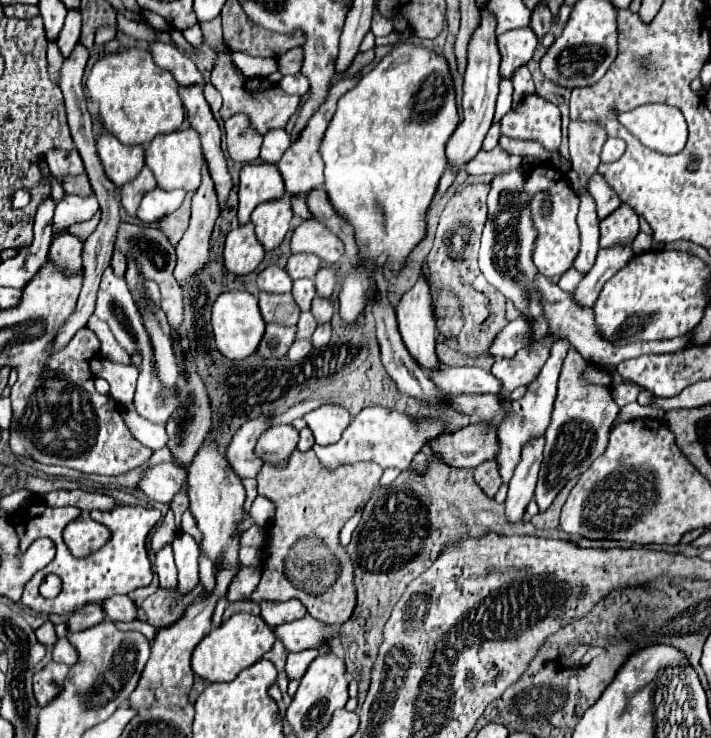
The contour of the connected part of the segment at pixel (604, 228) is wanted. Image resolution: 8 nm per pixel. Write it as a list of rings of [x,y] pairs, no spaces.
[[[622,204],[614,214],[600,222],[600,248],[628,246],[638,234],[638,214]]]

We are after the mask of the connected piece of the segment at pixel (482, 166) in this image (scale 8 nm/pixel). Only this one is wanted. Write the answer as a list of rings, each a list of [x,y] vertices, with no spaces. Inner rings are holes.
[[[497,145],[491,151],[480,150],[464,168],[468,174],[503,174],[522,166],[523,158],[510,155]]]

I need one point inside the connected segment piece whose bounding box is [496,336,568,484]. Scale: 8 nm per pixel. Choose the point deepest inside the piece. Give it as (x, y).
(529, 417)

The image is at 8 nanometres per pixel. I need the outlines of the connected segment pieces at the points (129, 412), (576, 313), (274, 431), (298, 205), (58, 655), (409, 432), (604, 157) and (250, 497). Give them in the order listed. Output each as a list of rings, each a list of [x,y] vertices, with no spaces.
[[[132,402],[122,406],[122,410],[126,414],[126,418],[124,418],[126,426],[132,430],[132,434],[138,436],[140,444],[148,446],[150,450],[158,450],[158,448],[162,448],[166,444],[166,430],[164,430],[164,426],[148,422],[146,418],[140,418],[140,414],[136,414],[136,408],[134,408]]]
[[[538,274],[536,278],[536,286],[542,292],[542,306],[544,306],[544,314],[550,322],[550,328],[554,334],[562,334],[570,340],[572,346],[578,348],[578,352],[586,358],[592,360],[600,366],[616,366],[618,362],[624,362],[628,358],[636,358],[642,354],[666,354],[666,352],[680,352],[690,344],[690,336],[682,336],[682,338],[670,338],[670,340],[662,340],[662,342],[634,342],[634,344],[624,344],[624,346],[612,346],[610,342],[606,342],[604,338],[600,338],[600,330],[596,330],[596,320],[590,308],[580,308],[572,302],[570,294],[560,290],[556,284],[552,284],[546,276]]]
[[[280,424],[268,428],[256,444],[256,454],[274,466],[284,466],[288,456],[296,450],[298,430],[290,424]]]
[[[291,196],[290,200],[294,213],[300,216],[303,221],[306,219],[313,219],[313,216],[305,203],[304,196]]]
[[[64,636],[56,640],[56,644],[54,644],[54,650],[52,650],[52,660],[54,660],[54,662],[68,664],[68,666],[72,666],[72,664],[78,660],[78,654],[76,654],[76,650],[72,648],[72,644],[70,644],[70,642],[68,642]]]
[[[368,406],[358,416],[354,416],[352,424],[344,430],[342,438],[336,444],[330,446],[314,446],[318,460],[324,462],[330,468],[342,466],[342,464],[354,464],[360,460],[376,462],[382,468],[400,468],[406,470],[410,466],[410,460],[420,452],[420,448],[426,442],[432,442],[432,438],[446,432],[446,422],[438,418],[412,418],[408,414],[384,408],[384,406]]]
[[[608,138],[606,140],[602,152],[601,152],[601,162],[608,163],[616,161],[620,158],[626,149],[626,144],[623,140],[619,138]]]
[[[244,478],[242,479],[242,484],[246,490],[246,501],[244,503],[244,509],[245,512],[248,513],[254,499],[258,495],[257,481],[255,478]]]

